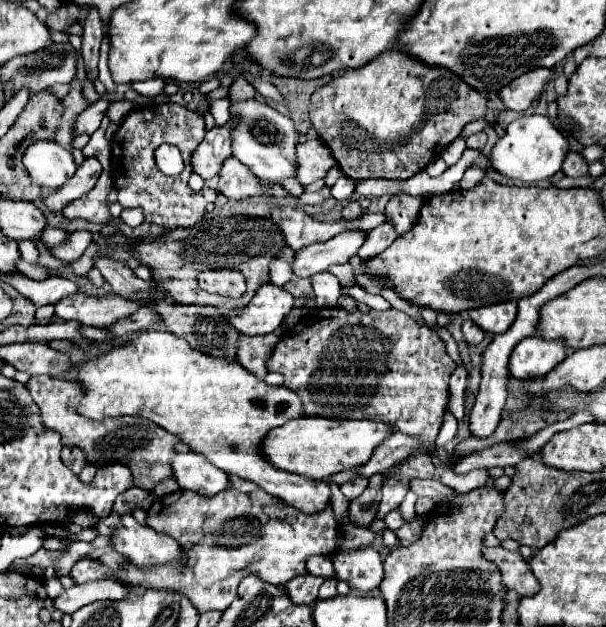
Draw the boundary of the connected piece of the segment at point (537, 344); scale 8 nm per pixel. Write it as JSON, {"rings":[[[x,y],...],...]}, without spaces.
{"rings":[[[529,336],[521,340],[509,356],[511,378],[529,380],[543,378],[545,372],[551,372],[563,358],[567,348],[561,340],[539,340],[539,336]]]}

